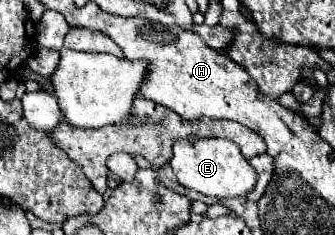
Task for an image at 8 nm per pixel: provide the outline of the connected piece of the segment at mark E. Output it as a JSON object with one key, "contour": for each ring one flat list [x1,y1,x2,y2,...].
{"contour":[[177,139,173,143,173,157,169,165,183,187,217,199,243,197,257,181,257,173,241,155,239,147,225,139]]}

